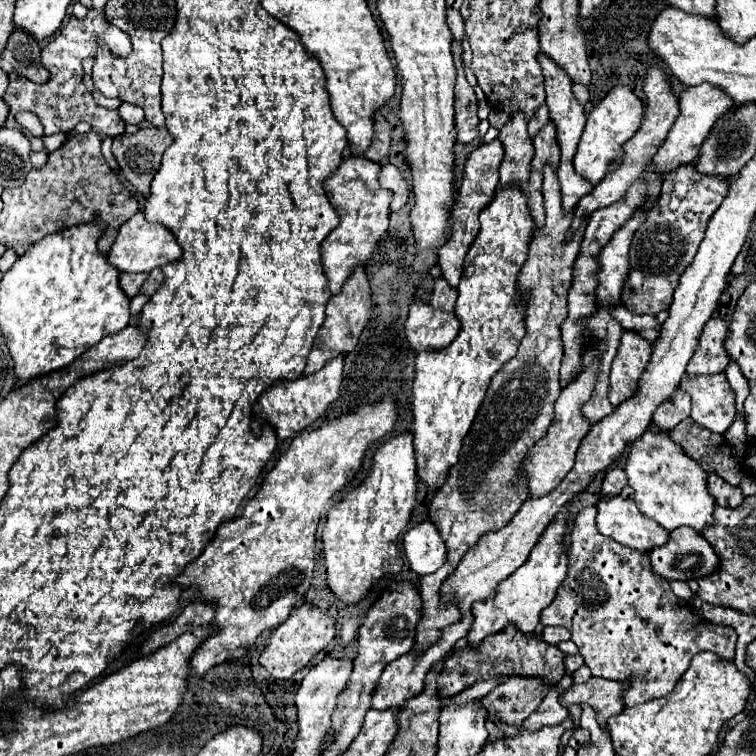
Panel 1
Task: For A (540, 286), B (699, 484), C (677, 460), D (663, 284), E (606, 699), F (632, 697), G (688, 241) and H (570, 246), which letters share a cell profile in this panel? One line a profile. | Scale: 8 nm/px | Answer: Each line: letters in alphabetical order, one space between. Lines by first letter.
A H
B C
D G
E
F

